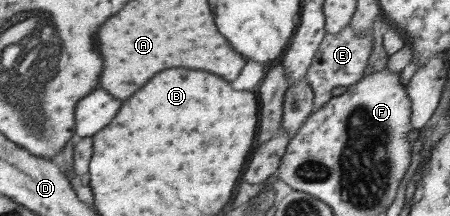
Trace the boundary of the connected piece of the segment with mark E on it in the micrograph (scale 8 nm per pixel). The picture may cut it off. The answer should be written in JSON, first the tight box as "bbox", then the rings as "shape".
{"bbox":[306,24,373,112],"shape":[[[351,24],[347,25],[341,33],[335,35],[325,34],[319,49],[315,51],[315,57],[311,59],[307,71],[306,78],[314,93],[312,112],[333,97],[331,96],[333,89],[337,87],[349,88],[366,77],[365,68],[367,68],[367,61],[373,50],[373,40],[372,34],[359,35],[359,33],[355,33]]]}

